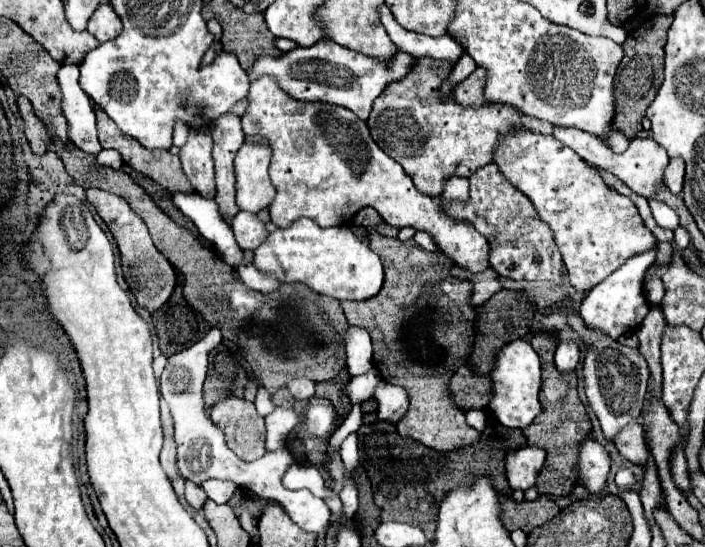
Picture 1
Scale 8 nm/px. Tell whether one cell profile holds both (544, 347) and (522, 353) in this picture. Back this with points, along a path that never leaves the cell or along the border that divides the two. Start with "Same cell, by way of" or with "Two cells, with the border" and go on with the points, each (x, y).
Two cells, with the border (522, 430), (528, 427), (541, 412), (541, 404), (538, 398), (541, 388), (540, 359), (537, 353), (535, 353), (529, 338)

